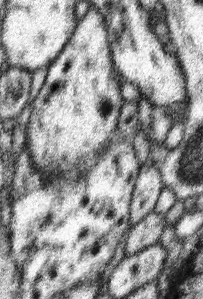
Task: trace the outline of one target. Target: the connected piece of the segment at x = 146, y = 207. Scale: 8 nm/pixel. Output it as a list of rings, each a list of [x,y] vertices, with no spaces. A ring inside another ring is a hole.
[[[149,159],[143,166],[140,166],[132,192],[129,214],[132,226],[141,221],[148,213],[153,212],[163,187],[158,166]]]

